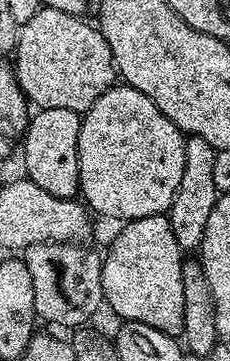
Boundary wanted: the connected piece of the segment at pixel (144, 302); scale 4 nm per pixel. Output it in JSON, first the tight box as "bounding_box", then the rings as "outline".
{"bounding_box":[102,215,184,337],"outline":[[[153,215],[152,217],[140,217],[139,219],[129,220],[125,224],[126,227],[114,240],[110,243],[110,252],[105,252],[102,260],[102,297],[105,306],[111,307],[116,314],[119,315],[119,320],[128,323],[143,323],[144,325],[152,325],[152,329],[160,329],[160,333],[172,335],[175,337],[181,336],[182,326],[184,325],[184,277],[182,276],[182,261],[184,252],[179,247],[176,237],[172,233],[172,225],[166,215]]]}

